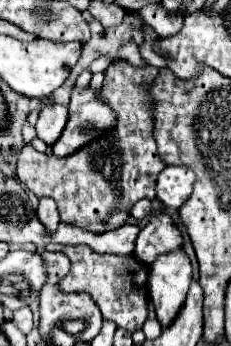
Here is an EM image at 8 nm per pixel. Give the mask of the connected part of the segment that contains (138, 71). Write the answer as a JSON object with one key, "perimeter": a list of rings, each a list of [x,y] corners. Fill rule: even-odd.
{"perimeter":[[[126,62],[112,64],[108,68],[106,80],[102,84],[104,102],[118,112],[118,124],[112,132],[108,132],[104,138],[100,138],[96,142],[90,142],[88,146],[84,146],[76,154],[60,158],[60,160],[50,160],[50,156],[36,152],[32,146],[26,146],[20,152],[18,168],[16,168],[18,180],[22,184],[26,184],[38,198],[42,198],[42,196],[54,198],[58,204],[60,220],[64,220],[66,224],[74,224],[74,226],[80,226],[80,228],[90,230],[90,232],[108,232],[108,230],[122,226],[130,218],[130,208],[134,202],[142,200],[142,198],[148,198],[148,200],[156,198],[156,180],[158,180],[158,174],[162,172],[162,168],[166,164],[160,160],[158,150],[156,150],[156,142],[152,136],[154,98],[148,94],[148,86],[154,82],[154,78],[158,78],[158,74],[160,74],[160,70],[154,66],[132,68]]]}

